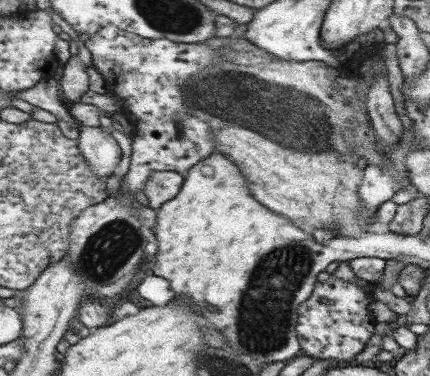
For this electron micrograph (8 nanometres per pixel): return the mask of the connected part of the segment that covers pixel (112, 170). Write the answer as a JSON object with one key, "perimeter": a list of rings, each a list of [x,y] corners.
{"perimeter":[[[82,125],[81,153],[89,160],[89,165],[96,175],[110,177],[116,174],[124,159],[122,145],[106,127],[88,127]]]}

